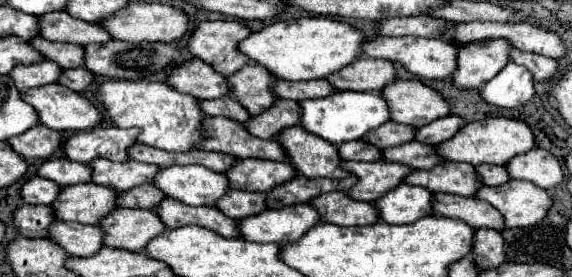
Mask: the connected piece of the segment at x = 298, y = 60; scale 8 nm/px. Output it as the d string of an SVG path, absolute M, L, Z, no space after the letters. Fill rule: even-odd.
M302 17L302 19L288 19L288 21L276 21L272 25L266 25L260 31L254 31L246 37L246 41L240 41L238 51L252 59L254 63L266 67L274 77L284 81L310 81L310 79L322 79L328 77L334 71L340 71L344 65L352 63L362 53L364 35L362 31L350 27L348 23L334 21L330 17Z

